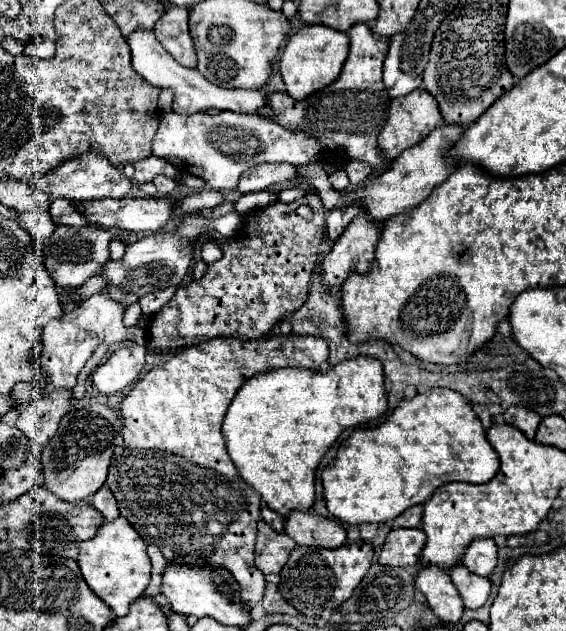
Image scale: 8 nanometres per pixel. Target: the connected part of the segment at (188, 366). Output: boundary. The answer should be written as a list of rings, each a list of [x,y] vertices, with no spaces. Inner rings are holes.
[[[272,334],[272,336],[266,336],[266,338],[260,338],[260,340],[238,340],[238,338],[230,338],[230,336],[220,336],[220,338],[212,338],[212,340],[206,340],[202,344],[194,344],[194,346],[186,346],[182,348],[182,356],[172,356],[166,364],[160,364],[160,366],[154,366],[152,370],[148,370],[144,374],[144,378],[140,378],[140,382],[134,384],[132,392],[128,392],[122,400],[122,406],[120,406],[120,416],[122,416],[122,436],[124,436],[124,450],[122,450],[122,456],[118,458],[112,458],[112,464],[110,464],[110,472],[108,472],[108,480],[106,480],[106,486],[112,490],[112,494],[116,496],[118,500],[118,508],[120,508],[120,516],[126,518],[134,530],[148,542],[156,544],[160,548],[160,552],[164,554],[164,558],[168,562],[172,560],[184,560],[184,564],[196,564],[196,560],[200,562],[210,562],[210,564],[220,564],[224,568],[228,568],[236,582],[240,584],[242,588],[242,602],[244,602],[244,610],[250,612],[260,600],[262,600],[262,594],[264,594],[264,586],[266,586],[266,580],[264,580],[264,574],[254,566],[254,544],[256,544],[256,522],[260,518],[260,494],[256,490],[252,490],[238,474],[238,468],[234,466],[234,462],[230,460],[228,452],[226,452],[226,446],[224,446],[224,438],[222,438],[222,418],[234,398],[234,394],[238,392],[238,388],[248,380],[252,378],[254,374],[258,372],[266,372],[266,370],[274,370],[274,368],[284,368],[284,366],[292,366],[292,368],[308,368],[308,370],[318,370],[320,364],[328,360],[328,342],[320,336],[312,336],[312,334],[306,334],[306,336],[300,336],[300,334]]]

